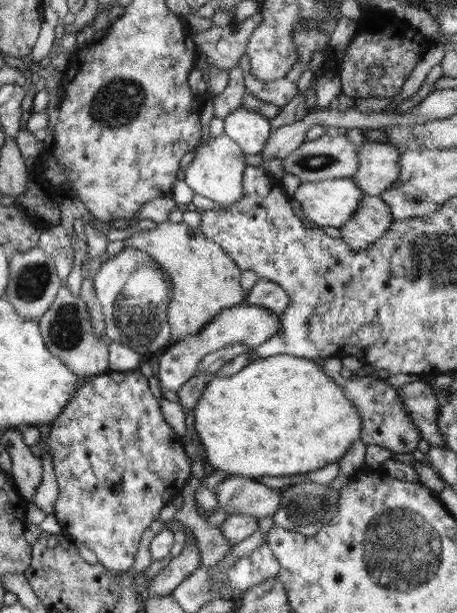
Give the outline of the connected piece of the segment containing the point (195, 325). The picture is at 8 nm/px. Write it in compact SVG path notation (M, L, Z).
M167 220L157 223L157 227L143 232L129 229L129 238L125 238L125 247L135 247L161 265L168 280L171 295L167 302L167 322L172 336L177 340L193 336L203 330L223 309L245 302L247 291L241 287L242 270L235 261L217 244L202 234L200 228L191 228L184 222Z

